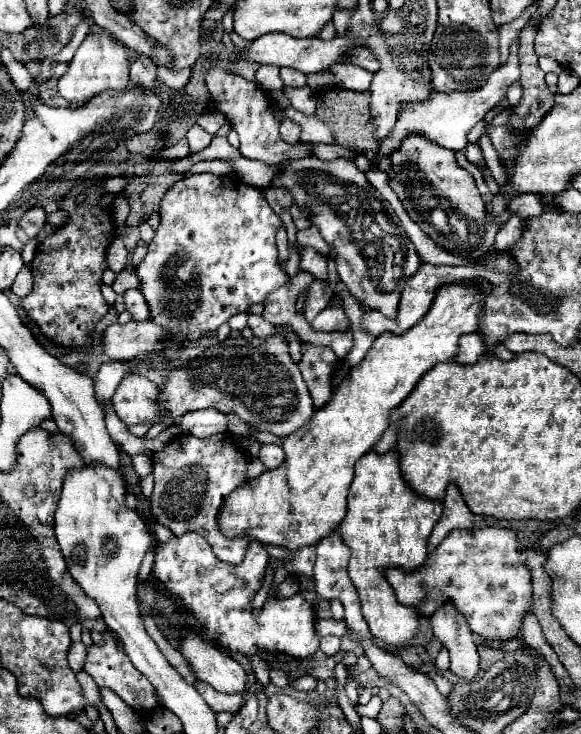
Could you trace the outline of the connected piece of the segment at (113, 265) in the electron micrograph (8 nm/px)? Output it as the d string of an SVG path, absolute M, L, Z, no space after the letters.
M115 238L113 244L109 246L107 262L109 262L109 268L111 268L115 274L119 274L119 272L125 268L125 262L127 262L127 250L125 250L121 238Z

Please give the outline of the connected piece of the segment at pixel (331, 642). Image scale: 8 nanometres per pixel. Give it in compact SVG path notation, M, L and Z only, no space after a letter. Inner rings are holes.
M325 636L325 638L321 638L319 650L321 650L325 656L335 656L335 654L339 654L339 648L341 648L341 640L339 640L337 636Z

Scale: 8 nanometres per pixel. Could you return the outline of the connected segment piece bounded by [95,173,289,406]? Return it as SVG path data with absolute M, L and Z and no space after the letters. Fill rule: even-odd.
M211 173L193 174L187 178L181 178L175 182L165 198L161 200L161 224L155 232L155 238L149 244L149 252L145 260L137 268L137 276L141 280L141 294L145 296L149 308L151 308L151 318L177 332L179 340L175 346L159 350L149 354L147 360L141 362L109 362L103 364L99 374L95 376L95 396L101 406L111 404L111 396L121 382L123 376L135 372L135 368L145 368L149 364L155 364L159 370L169 370L175 368L177 362L167 362L167 358L175 356L179 350L185 348L185 342L193 342L201 338L207 332L215 332L223 322L227 322L233 314L247 312L251 304L263 302L267 294L271 294L275 288L285 286L289 282L289 276L281 270L277 264L277 246L275 246L275 234L279 226L283 224L281 218L271 210L259 188L253 188L239 180L239 188L235 184L233 176L216 176Z

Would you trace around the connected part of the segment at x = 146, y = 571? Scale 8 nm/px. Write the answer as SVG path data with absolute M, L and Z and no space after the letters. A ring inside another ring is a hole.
M149 549L146 552L140 567L138 574L138 582L143 582L149 579L153 568L153 563L154 563L154 551L152 549Z

